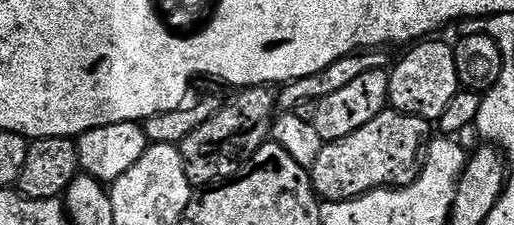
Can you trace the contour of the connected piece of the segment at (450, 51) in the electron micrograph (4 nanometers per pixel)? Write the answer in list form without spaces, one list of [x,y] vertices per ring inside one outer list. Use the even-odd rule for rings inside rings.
[[[425,38],[413,43],[400,61],[391,65],[388,72],[388,103],[391,111],[414,114],[429,122],[439,122],[446,106],[462,89],[458,78],[458,66],[454,66],[455,47],[443,44],[440,38]]]

